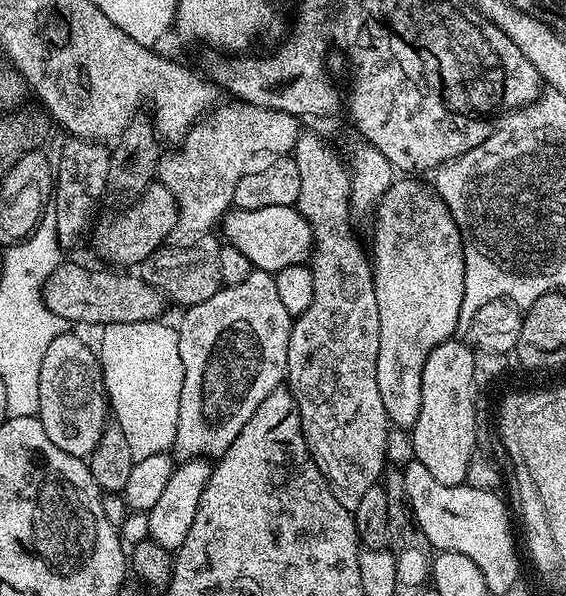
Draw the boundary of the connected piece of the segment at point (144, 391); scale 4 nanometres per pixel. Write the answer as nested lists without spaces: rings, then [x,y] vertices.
[[[160,320],[105,324],[98,345],[107,403],[115,423],[126,434],[126,442],[130,442],[133,461],[168,452],[176,442],[184,363],[178,354],[179,331],[162,325]]]

